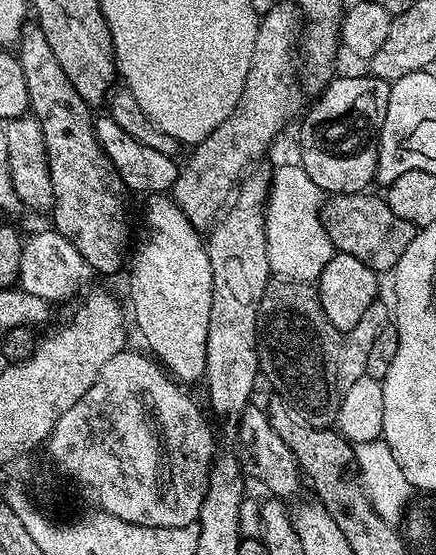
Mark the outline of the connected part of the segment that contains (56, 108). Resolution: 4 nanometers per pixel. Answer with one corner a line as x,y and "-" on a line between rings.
37,22
22,25
16,55
20,70
24,70
24,83
28,86
30,112
44,136
54,195
53,231
68,238
68,242
84,254
95,273
118,272
122,264
124,268
131,243
130,228
126,225
127,193
118,171
96,138
95,117
90,116
91,105
82,100
80,94
76,94
76,86
68,82
68,74
64,74
60,62
56,62
56,54
52,54
52,46
48,46
48,38
44,38
44,30
40,30

